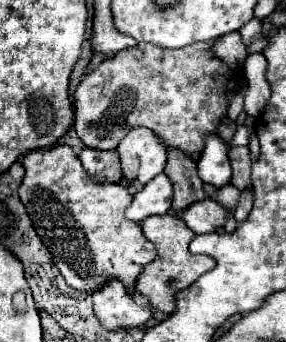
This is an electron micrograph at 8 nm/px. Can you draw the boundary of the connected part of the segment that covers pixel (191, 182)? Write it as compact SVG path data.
M168 148L164 174L172 180L174 186L172 208L176 212L206 198L206 192L202 190L202 180L196 174L196 162L190 156L186 156L186 152L178 148Z

